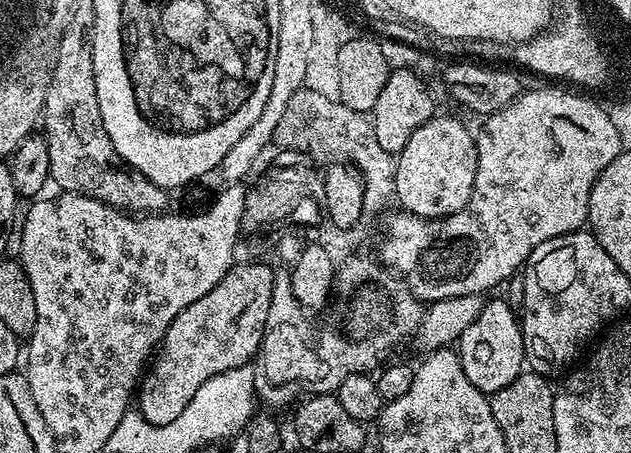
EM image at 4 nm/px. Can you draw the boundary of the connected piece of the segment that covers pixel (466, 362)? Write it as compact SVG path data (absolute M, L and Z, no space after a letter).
M503 298L488 299L473 324L465 330L465 334L461 334L457 341L457 351L465 370L465 378L469 378L469 382L477 386L477 390L490 394L501 390L501 386L509 386L513 378L525 371L520 317L509 310Z

